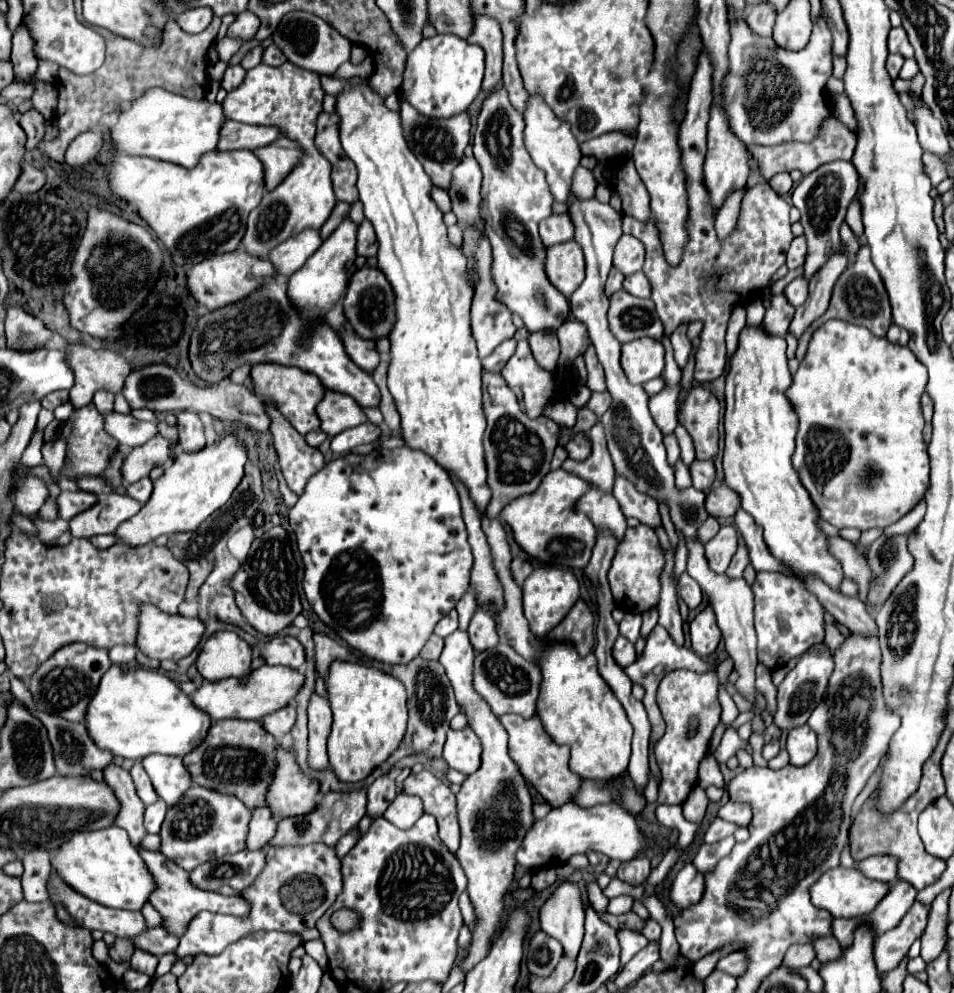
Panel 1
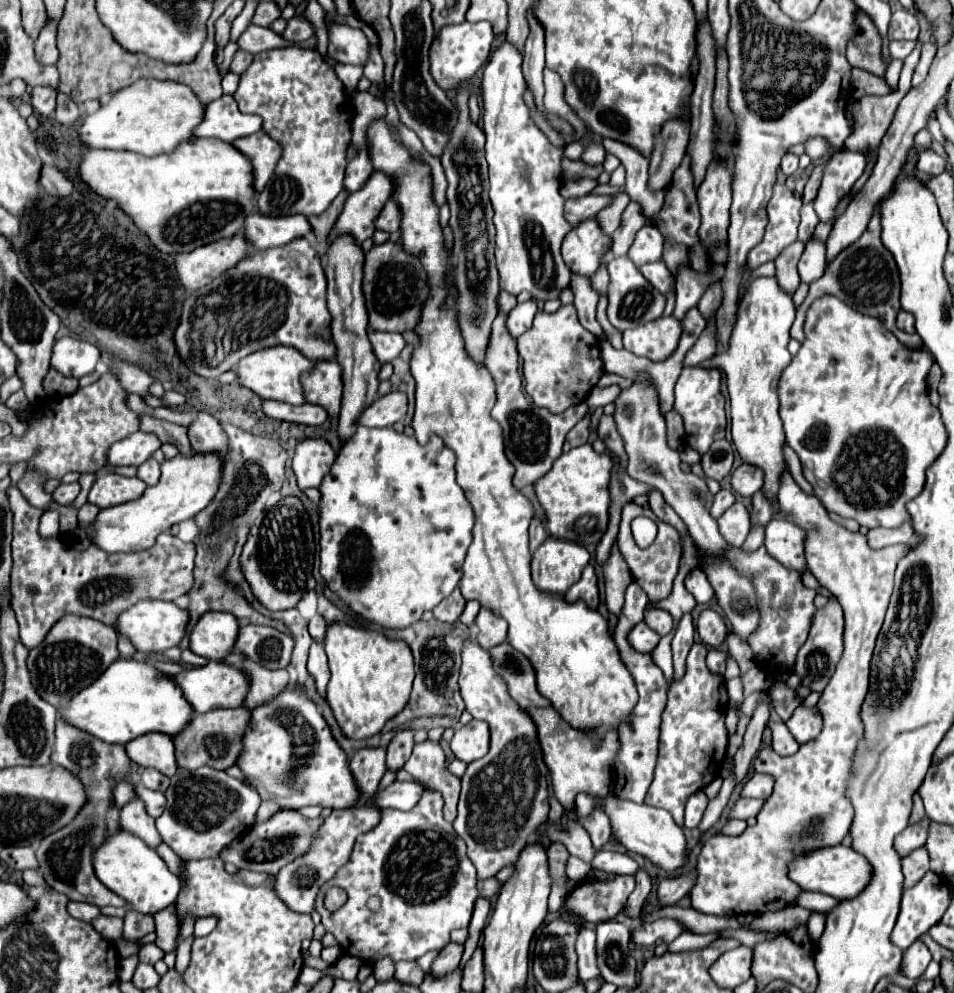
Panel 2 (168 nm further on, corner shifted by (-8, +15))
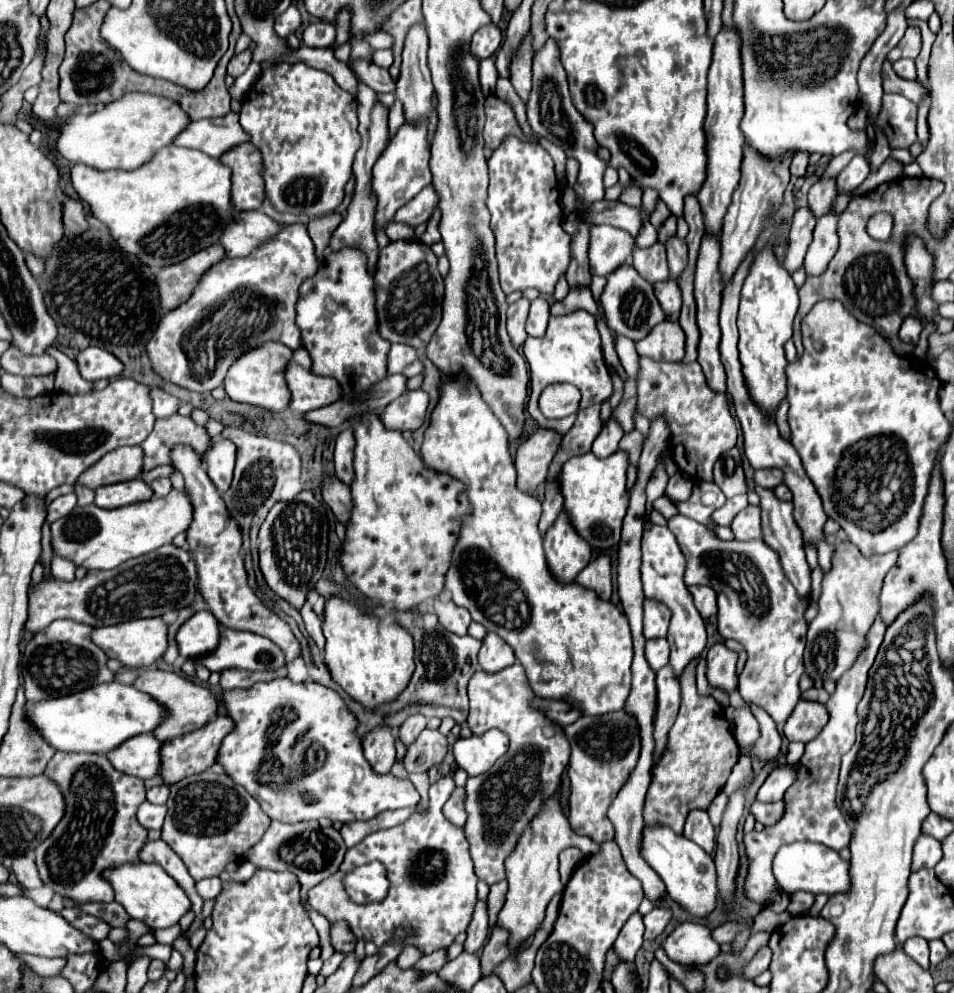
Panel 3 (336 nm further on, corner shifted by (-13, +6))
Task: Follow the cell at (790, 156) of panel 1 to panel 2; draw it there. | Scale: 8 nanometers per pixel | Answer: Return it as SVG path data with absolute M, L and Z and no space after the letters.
M821 137L809 139L809 141L805 143L805 147L807 147L807 155L809 155L813 161L817 161L817 159L823 159L823 157L827 157L827 155L831 153L831 147L829 147L829 143L827 143L825 139L821 141Z

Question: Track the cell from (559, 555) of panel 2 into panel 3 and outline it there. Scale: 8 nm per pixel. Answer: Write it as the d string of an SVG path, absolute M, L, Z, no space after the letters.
M564 512L544 536L544 554L552 576L562 584L574 582L592 558L588 542L576 534Z

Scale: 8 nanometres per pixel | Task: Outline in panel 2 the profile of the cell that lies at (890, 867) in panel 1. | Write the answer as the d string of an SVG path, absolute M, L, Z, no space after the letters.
M925 815L919 823L913 823L913 825L909 825L895 841L895 849L897 849L897 853L901 855L901 857L905 857L909 851L913 851L913 849L917 849L917 847L921 847L921 845L925 845L925 837L927 837L927 829L929 829L929 817Z

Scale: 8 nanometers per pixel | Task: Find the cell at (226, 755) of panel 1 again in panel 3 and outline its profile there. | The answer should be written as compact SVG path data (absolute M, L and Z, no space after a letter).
M218 716L212 722L208 722L202 730L194 730L190 734L184 734L180 738L162 744L162 780L166 784L174 784L184 776L194 776L214 766L214 762L218 760L222 738L226 738L226 734L230 734L232 730L234 730L234 722L228 716Z

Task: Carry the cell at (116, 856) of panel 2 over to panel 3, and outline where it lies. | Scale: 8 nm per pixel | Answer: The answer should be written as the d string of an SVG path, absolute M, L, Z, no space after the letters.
M126 862L122 866L108 868L104 872L104 878L110 882L110 886L116 894L116 902L124 906L124 910L130 914L130 918L142 920L152 930L178 924L178 920L186 914L186 910L190 910L190 900L188 900L186 892L156 862L152 862L152 864L146 864L146 862L130 864L130 862Z

